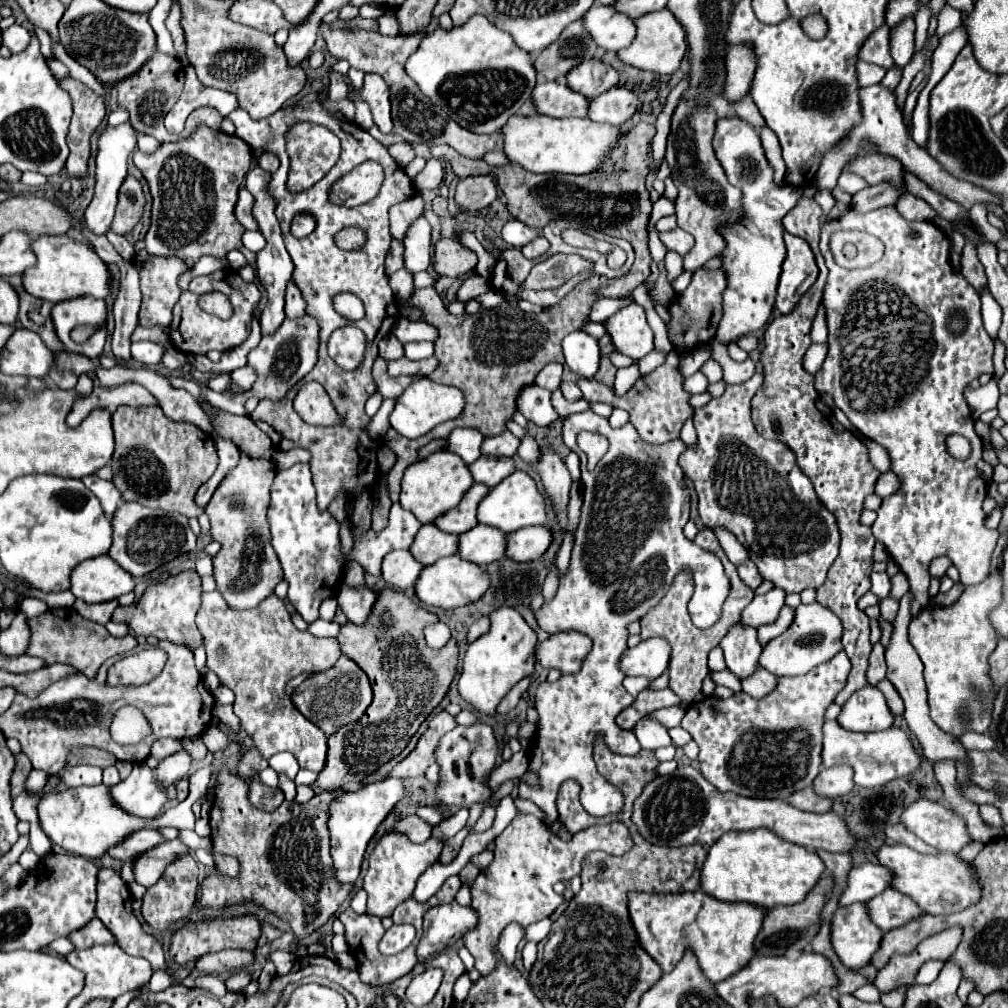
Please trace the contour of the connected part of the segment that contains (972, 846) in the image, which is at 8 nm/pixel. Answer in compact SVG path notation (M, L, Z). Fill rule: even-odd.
M973 841L973 843L969 843L967 847L963 847L959 855L961 855L961 858L965 859L965 861L971 863L973 859L977 857L977 853L983 849L983 845L985 845L985 843L981 843L981 841Z

